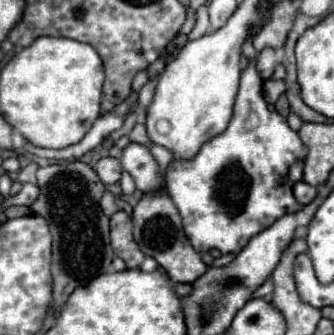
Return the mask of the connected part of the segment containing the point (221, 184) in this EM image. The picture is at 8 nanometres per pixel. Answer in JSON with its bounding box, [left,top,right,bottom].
[165,61,307,253]

